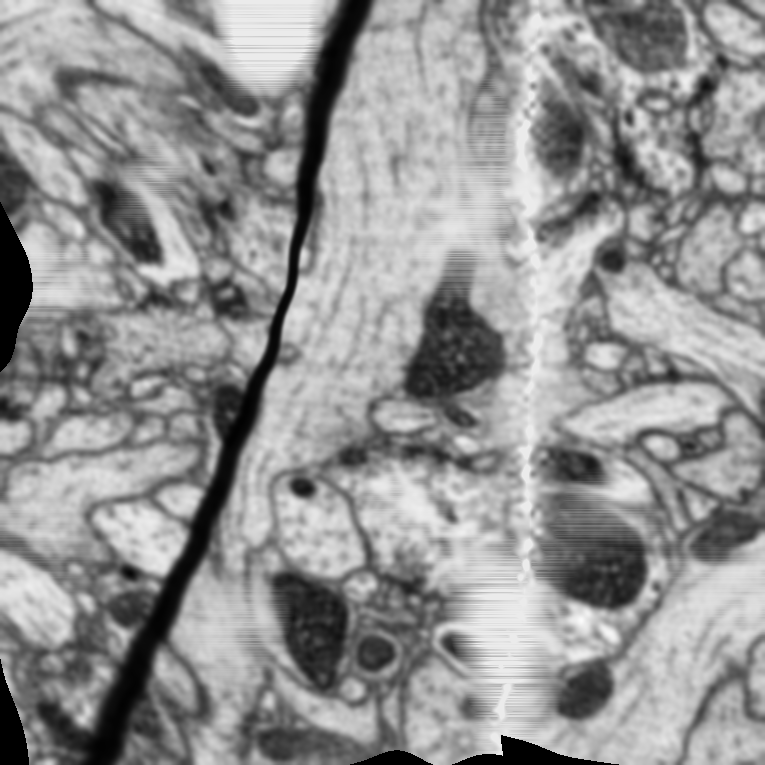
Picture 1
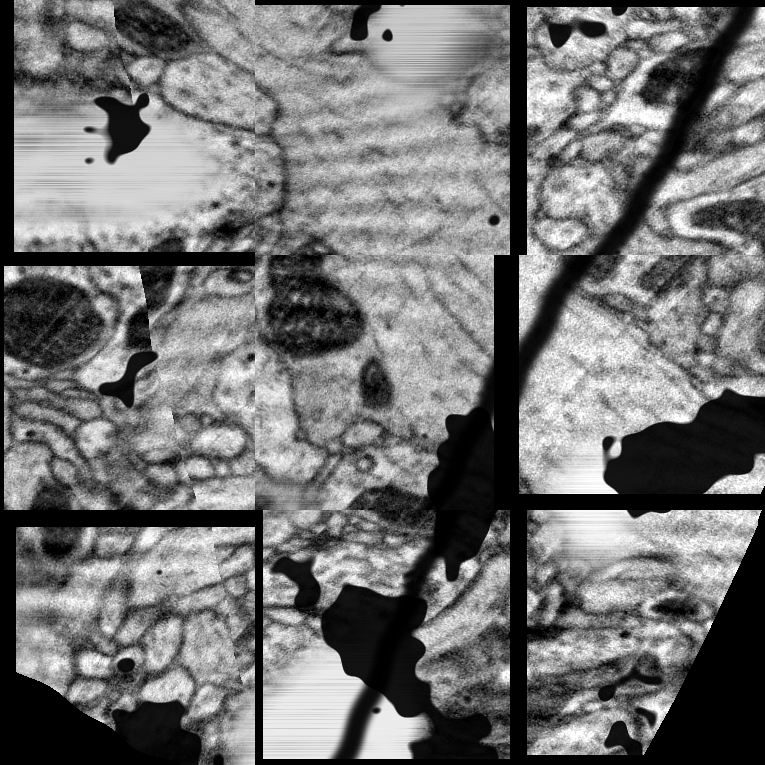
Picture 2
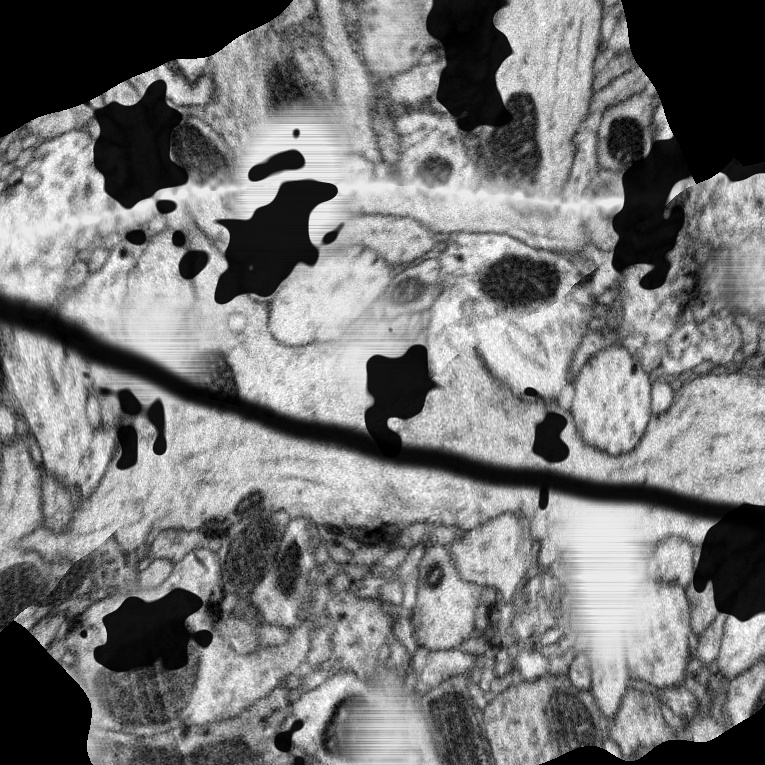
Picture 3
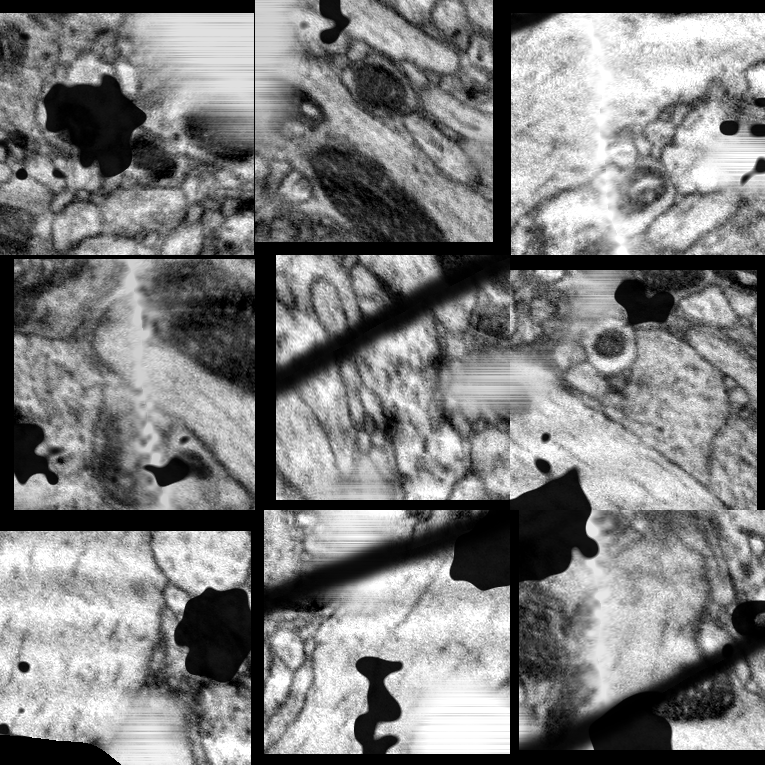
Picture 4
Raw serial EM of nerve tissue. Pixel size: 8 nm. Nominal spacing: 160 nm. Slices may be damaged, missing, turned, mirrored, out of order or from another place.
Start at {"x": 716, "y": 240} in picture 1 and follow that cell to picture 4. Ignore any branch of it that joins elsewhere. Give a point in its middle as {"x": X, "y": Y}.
{"x": 497, "y": 458}

